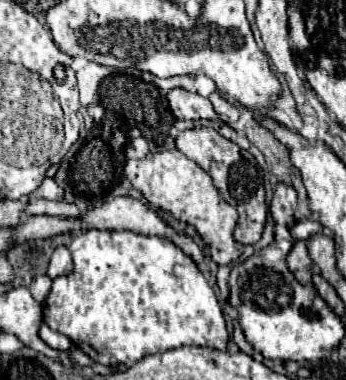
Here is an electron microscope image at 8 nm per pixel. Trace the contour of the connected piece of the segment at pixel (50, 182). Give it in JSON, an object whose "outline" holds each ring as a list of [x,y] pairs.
{"outline":[[[46,178],[32,194],[28,194],[28,198],[46,198],[46,200],[60,200],[60,196],[62,190],[54,182],[54,178]]]}

